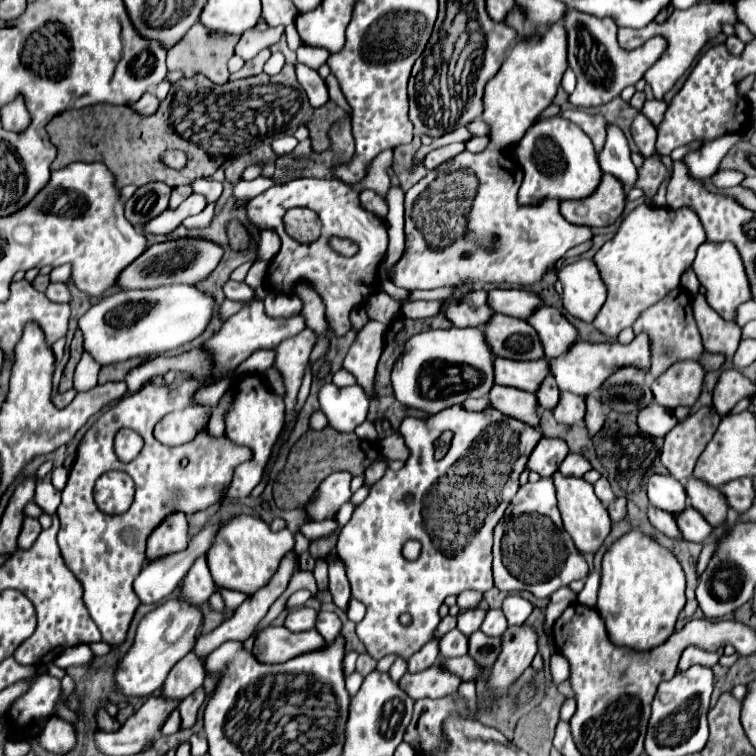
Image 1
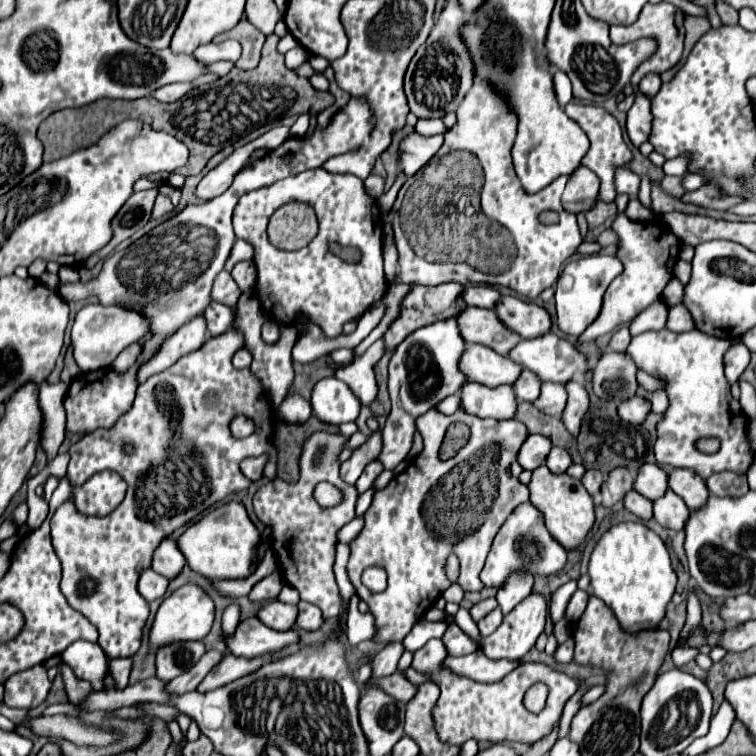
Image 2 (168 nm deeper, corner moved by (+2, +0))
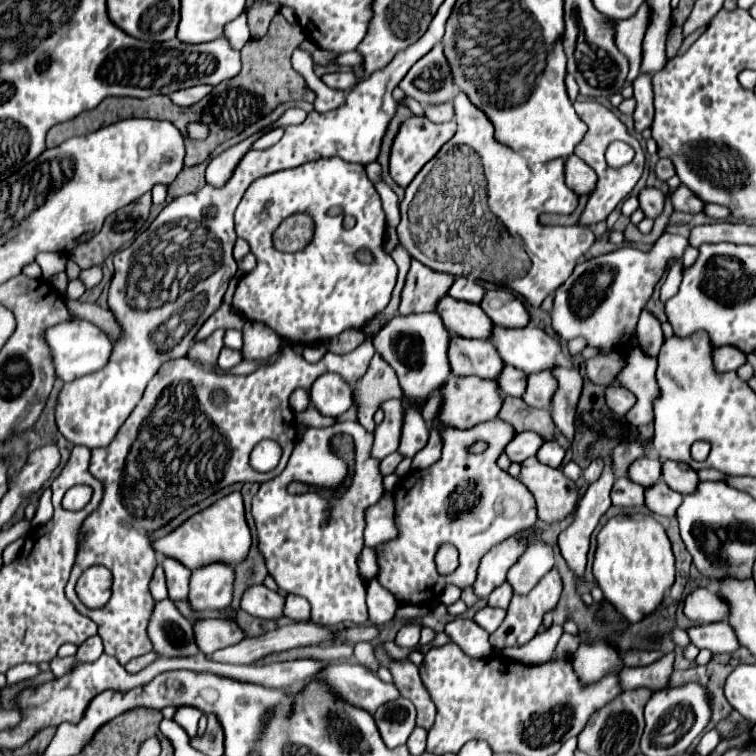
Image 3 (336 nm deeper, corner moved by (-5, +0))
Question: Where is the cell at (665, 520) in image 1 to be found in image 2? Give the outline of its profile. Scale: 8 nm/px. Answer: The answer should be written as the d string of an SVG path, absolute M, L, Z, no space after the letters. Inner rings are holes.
M630 490L626 496L624 496L624 508L632 514L636 514L638 518L642 520L650 520L652 518L652 502L646 500L646 496L638 494L636 490Z

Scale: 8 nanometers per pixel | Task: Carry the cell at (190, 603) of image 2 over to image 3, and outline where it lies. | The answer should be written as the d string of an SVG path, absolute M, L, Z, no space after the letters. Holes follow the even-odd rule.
M209 564L209 568L201 568L191 574L189 582L189 604L195 612L207 612L207 610L223 610L231 604L231 594L233 594L233 578L235 572L233 568L225 564Z

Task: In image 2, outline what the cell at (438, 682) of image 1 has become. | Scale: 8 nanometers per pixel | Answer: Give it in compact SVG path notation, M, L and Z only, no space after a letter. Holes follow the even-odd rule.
M394 672L392 676L384 676L384 678L370 678L364 686L378 686L380 690L394 696L400 702L408 702L416 694L416 686L410 684L400 672Z

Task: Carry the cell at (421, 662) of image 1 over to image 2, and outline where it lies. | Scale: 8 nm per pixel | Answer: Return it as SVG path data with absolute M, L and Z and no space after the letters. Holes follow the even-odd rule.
M430 640L426 646L422 646L414 654L412 668L416 672L422 672L430 678L430 682L438 684L440 696L434 710L432 720L434 728L444 744L460 746L466 740L476 742L522 742L522 744L534 744L542 740L542 736L550 734L550 728L558 724L566 700L576 692L576 680L570 678L564 672L558 672L546 664L522 664L516 670L512 670L508 676L504 676L500 682L494 684L480 684L466 676L454 674L450 668L444 666L448 652L442 644L442 640ZM534 682L544 682L550 688L546 706L540 714L532 714L524 708L522 698L526 690Z

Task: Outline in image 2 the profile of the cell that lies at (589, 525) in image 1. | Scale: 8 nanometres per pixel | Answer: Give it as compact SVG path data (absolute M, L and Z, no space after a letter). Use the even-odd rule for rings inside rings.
M542 466L532 472L528 490L530 490L530 502L534 504L534 508L538 508L538 512L542 512L544 524L546 528L550 528L550 534L566 550L576 548L586 538L586 534L594 524L592 496L586 492L582 482L568 474L552 474L546 466Z

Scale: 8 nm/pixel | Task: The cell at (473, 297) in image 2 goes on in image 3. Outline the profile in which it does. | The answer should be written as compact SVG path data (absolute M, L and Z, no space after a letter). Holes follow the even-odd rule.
M455 278L449 296L453 296L455 300L465 300L465 302L473 302L473 304L481 304L483 296L485 296L485 288L481 284L477 284L475 280L467 280L467 278Z

